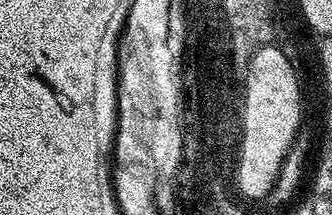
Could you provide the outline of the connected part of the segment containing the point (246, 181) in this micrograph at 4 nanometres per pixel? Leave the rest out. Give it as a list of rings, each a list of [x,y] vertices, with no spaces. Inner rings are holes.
[[[278,46],[259,48],[247,67],[242,95],[243,192],[250,192],[255,198],[266,198],[273,189],[287,149],[304,123],[303,101],[298,99],[298,88],[292,86],[295,77],[290,72],[291,62]]]

